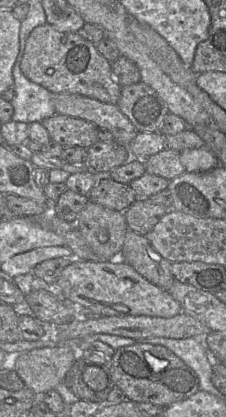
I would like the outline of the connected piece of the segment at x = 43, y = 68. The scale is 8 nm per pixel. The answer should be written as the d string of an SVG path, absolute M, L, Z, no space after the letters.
M48 23L34 28L29 34L20 68L30 81L43 86L52 93L75 93L114 105L121 94L122 87L112 73L111 62L97 51L94 43L84 39L78 32L61 32Z

